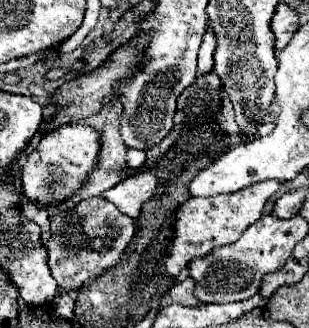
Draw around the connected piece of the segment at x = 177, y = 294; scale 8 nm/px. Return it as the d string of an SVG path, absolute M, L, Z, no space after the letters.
M186 278L182 282L178 282L176 286L172 286L162 298L160 298L160 304L158 304L158 312L160 308L164 308L164 304L184 304L184 306L200 306L200 300L196 300L194 296L194 286L196 286L196 280L192 278Z

